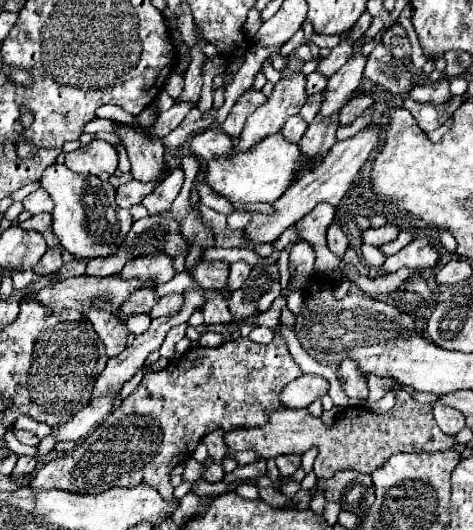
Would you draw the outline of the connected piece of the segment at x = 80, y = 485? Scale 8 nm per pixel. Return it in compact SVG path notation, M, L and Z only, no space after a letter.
M275 335L269 345L253 343L243 337L237 341L225 341L219 347L191 347L185 351L175 363L169 363L161 371L145 373L139 387L117 405L105 421L87 435L79 447L63 457L49 461L43 469L37 471L33 483L29 485L33 491L41 489L61 489L81 495L93 495L101 491L109 491L113 487L129 487L147 483L155 487L165 499L173 499L173 485L169 481L171 469L183 465L207 435L207 431L231 429L231 425L257 427L267 421L269 409L279 409L279 393L281 389L301 377L299 365L293 361L283 335Z

